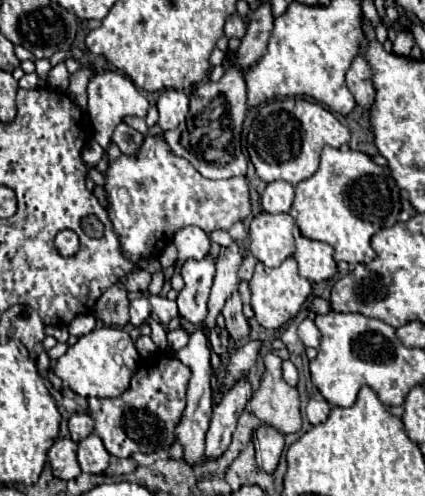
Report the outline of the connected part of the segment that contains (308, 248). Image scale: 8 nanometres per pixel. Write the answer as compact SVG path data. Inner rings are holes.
M296 232L296 252L294 260L298 262L300 276L308 278L310 282L322 282L336 274L336 262L332 258L334 248L326 242L310 240Z

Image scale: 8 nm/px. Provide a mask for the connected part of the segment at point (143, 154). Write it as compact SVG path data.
M160 136L146 138L138 156L122 154L116 162L110 162L104 188L108 192L110 214L114 216L110 220L114 224L114 230L120 236L122 250L126 252L126 256L130 256L134 266L136 266L138 258L142 258L142 256L158 256L162 252L162 248L172 242L174 232L184 226L194 224L194 226L200 226L206 234L210 234L216 228L228 230L236 220L244 220L250 214L248 184L246 184L244 176L230 178L230 180L202 178L194 168L190 168L190 164L186 164L186 160L172 154L170 148L166 148L166 144L162 144Z

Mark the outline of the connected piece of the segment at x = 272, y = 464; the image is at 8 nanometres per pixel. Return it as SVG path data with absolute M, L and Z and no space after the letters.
M262 424L258 430L256 430L256 460L258 460L258 466L264 468L266 472L274 472L278 460L280 460L280 454L282 454L282 448L284 448L284 434L268 424Z

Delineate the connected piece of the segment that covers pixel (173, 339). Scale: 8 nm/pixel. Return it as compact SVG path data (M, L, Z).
M180 326L180 328L176 328L176 330L168 330L168 342L172 344L172 348L174 350L178 350L178 348L184 348L186 344L188 344L188 340L190 340L190 334Z

